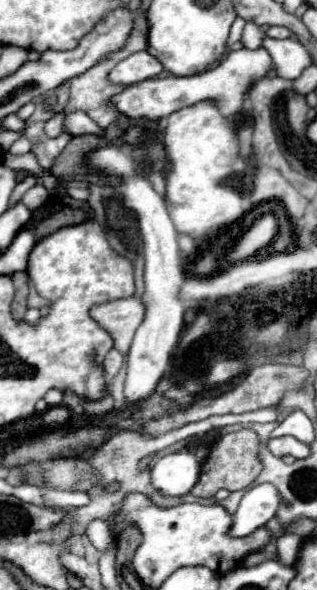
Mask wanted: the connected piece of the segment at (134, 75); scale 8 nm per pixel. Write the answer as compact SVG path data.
M137 51L127 59L119 61L107 77L115 85L131 85L143 79L157 77L161 71L161 63L153 55L149 55L147 51Z

